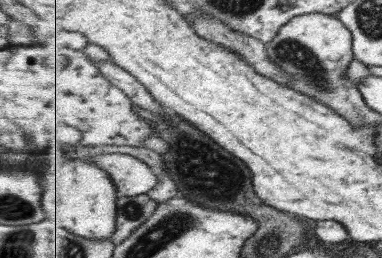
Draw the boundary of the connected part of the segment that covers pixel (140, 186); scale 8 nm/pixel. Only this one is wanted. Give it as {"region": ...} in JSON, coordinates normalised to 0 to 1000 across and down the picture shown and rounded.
{"region":[[[327,593],[264,597],[228,612],[280,659],[304,713],[312,764],[398,744],[419,709],[408,663],[366,612]]]}

